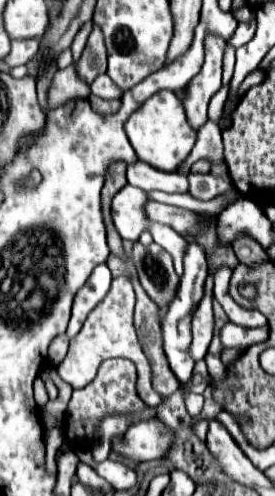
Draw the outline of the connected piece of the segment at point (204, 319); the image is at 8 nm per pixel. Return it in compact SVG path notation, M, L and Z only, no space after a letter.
M213 277L207 279L205 297L193 315L193 343L191 343L189 351L191 351L191 357L195 361L205 357L209 343L211 343L211 337L213 337L213 309L211 309L213 297L211 295L213 295Z

